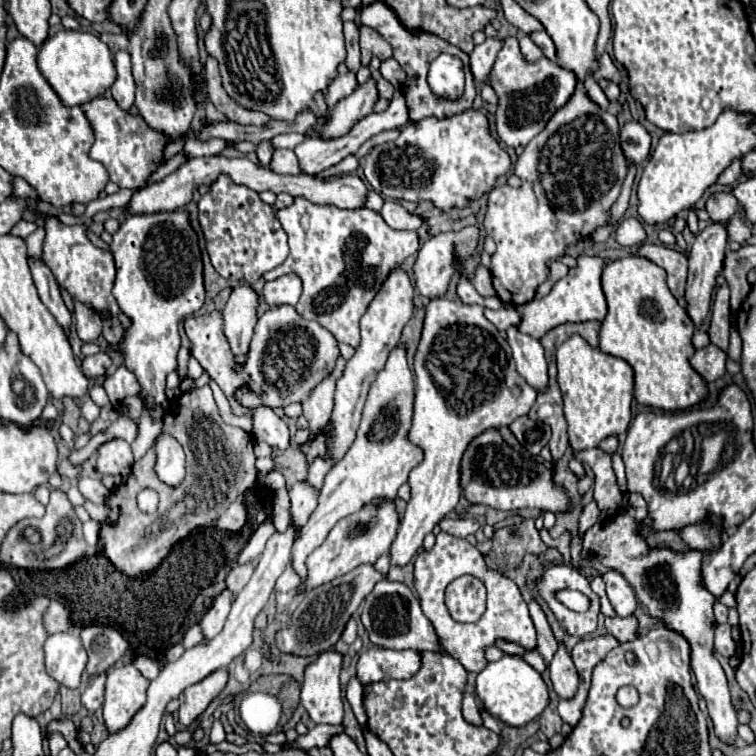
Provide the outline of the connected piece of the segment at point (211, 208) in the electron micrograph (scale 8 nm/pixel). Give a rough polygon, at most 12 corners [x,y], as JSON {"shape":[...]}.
{"shape":[[222,175],[198,203],[214,269],[254,283],[288,255],[256,191]]}

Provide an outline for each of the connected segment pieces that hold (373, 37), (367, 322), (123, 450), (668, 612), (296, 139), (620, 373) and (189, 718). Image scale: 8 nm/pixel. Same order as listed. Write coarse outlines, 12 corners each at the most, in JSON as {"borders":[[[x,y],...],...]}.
{"borders":[[[360,27],[362,65],[392,57],[392,47],[370,27]],[[394,267],[360,319],[362,343],[336,385],[328,447],[308,465],[320,489],[356,439],[366,395],[414,313]],[[124,439],[98,447],[98,471],[122,475],[132,467]],[[626,511],[598,521],[582,557],[620,571],[638,603],[690,643],[714,731],[738,713],[714,653],[704,553],[648,547]],[[284,133],[272,137],[272,147],[294,149],[308,139],[306,133]],[[580,335],[558,347],[568,443],[630,425],[634,371]],[[218,669],[178,697],[178,721],[188,727],[226,687]]]}

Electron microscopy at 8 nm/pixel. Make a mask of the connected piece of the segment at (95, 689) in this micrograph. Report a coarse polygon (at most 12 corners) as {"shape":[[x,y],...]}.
{"shape":[[106,673],[94,677],[82,693],[82,705],[90,713],[104,703]]}

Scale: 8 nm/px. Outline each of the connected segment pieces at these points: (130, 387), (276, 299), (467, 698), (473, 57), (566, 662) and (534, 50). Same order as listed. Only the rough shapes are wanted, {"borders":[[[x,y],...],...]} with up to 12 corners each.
{"borders":[[[126,365],[104,381],[112,405],[142,395],[142,387]],[[296,273],[264,285],[270,305],[296,305],[302,281]],[[464,691],[462,713],[466,721],[482,725],[478,699]],[[486,39],[470,53],[474,81],[488,79],[500,39]],[[564,643],[548,665],[560,699],[578,689],[578,673]],[[528,35],[519,39],[520,50],[528,63],[542,57],[542,51]]]}

